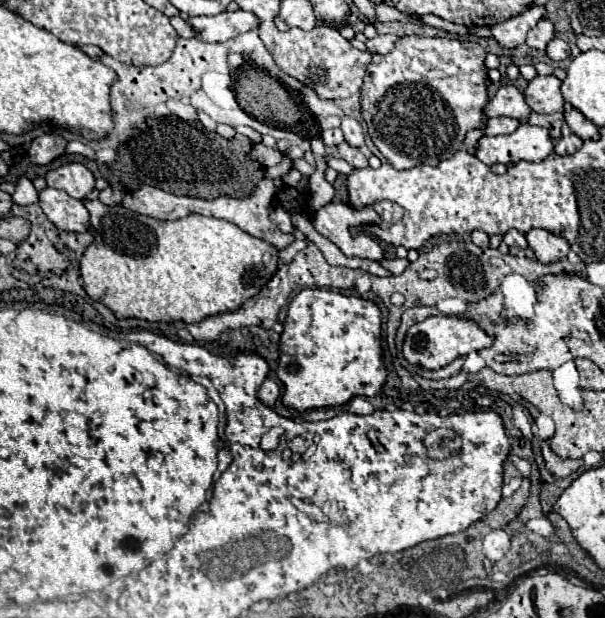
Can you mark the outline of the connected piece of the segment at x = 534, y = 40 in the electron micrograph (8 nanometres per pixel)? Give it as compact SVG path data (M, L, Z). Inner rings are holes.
M540 19L538 25L534 29L528 31L528 37L526 37L526 45L532 47L532 49L546 49L546 45L554 39L554 25L548 21L548 19Z

